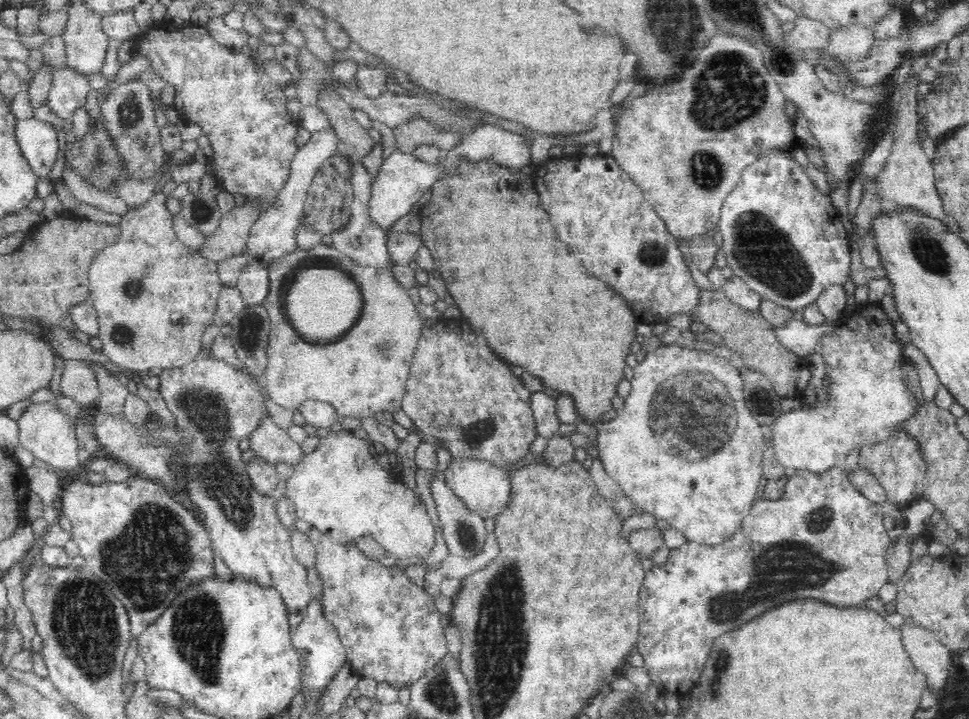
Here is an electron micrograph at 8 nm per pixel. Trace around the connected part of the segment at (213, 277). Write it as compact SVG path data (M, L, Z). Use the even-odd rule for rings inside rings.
M158 186L158 188L156 188L158 192L153 195L152 198L148 198L144 204L140 204L140 206L128 206L128 208L126 208L126 212L120 215L118 225L121 228L121 233L117 238L117 242L98 253L89 268L90 299L94 303L97 315L99 316L99 337L103 342L102 351L106 356L109 356L116 362L116 364L124 368L129 368L136 373L139 371L145 373L150 368L154 367L160 367L162 369L170 367L178 368L184 366L186 363L192 362L192 360L198 356L202 348L201 340L204 331L213 324L212 318L214 312L216 312L219 296L223 287L221 278L219 277L219 263L209 258L204 258L200 253L184 245L176 236L172 228L172 214L166 209L166 196L162 192L162 189L162 186Z

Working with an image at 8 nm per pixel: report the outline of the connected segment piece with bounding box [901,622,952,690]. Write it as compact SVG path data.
M901 625L903 643L915 667L925 674L927 686L942 690L950 678L950 651L938 641L936 635L921 626Z

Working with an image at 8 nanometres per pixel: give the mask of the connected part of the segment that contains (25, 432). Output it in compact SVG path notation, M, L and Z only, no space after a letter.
M50 401L45 403L34 403L20 413L16 421L19 425L21 446L38 460L45 462L48 466L59 471L71 470L78 464L78 444L75 434L74 418L56 409Z

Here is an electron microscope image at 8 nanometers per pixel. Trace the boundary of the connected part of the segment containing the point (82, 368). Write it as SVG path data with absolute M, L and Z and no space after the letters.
M65 360L64 371L60 383L61 396L74 399L80 408L92 408L98 398L98 383L94 373L80 360Z

